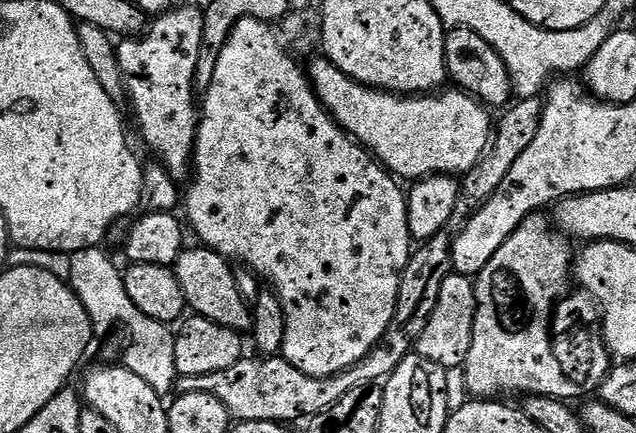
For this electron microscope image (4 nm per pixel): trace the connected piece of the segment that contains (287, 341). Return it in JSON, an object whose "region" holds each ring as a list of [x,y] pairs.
{"region":[[[288,17],[281,22],[274,23],[254,19],[238,20],[229,36],[226,37],[226,43],[222,46],[222,53],[218,55],[218,65],[215,66],[214,79],[210,82],[209,91],[202,95],[202,110],[199,112],[200,128],[196,130],[196,152],[192,154],[190,182],[187,184],[187,186],[189,185],[188,192],[185,190],[182,195],[182,207],[183,210],[188,210],[186,223],[190,228],[191,234],[193,231],[200,238],[197,240],[203,246],[208,247],[211,251],[217,251],[218,254],[223,255],[229,261],[235,261],[237,264],[249,267],[256,272],[261,280],[267,281],[269,279],[273,283],[269,284],[274,288],[276,294],[280,296],[280,304],[286,317],[286,333],[284,334],[282,358],[290,361],[290,365],[294,365],[294,369],[302,369],[302,373],[321,379],[322,377],[337,375],[354,365],[358,365],[358,361],[362,361],[362,357],[366,357],[370,353],[370,349],[376,347],[376,343],[382,337],[382,333],[386,333],[386,325],[390,325],[390,321],[394,317],[394,309],[398,301],[398,293],[400,292],[400,276],[403,275],[408,264],[408,257],[414,250],[414,240],[408,228],[408,201],[405,188],[403,186],[400,188],[399,185],[401,186],[401,184],[361,144],[357,143],[348,132],[343,131],[339,127],[336,120],[329,115],[327,109],[320,103],[320,98],[316,95],[316,91],[312,87],[312,81],[308,78],[302,63],[300,67],[299,61],[292,56],[292,35],[296,35],[300,31],[299,25],[293,19]]]}

